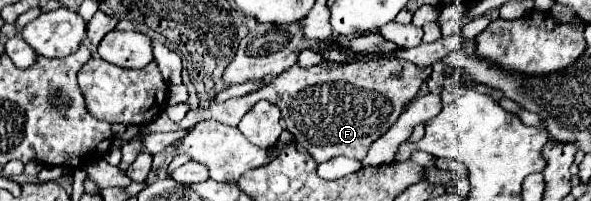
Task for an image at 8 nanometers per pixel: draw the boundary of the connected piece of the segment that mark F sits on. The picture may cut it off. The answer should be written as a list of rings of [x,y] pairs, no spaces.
[[[378,59],[378,61],[368,61],[368,63],[332,63],[332,61],[324,61],[324,63],[318,63],[318,65],[312,65],[312,67],[298,67],[298,65],[294,65],[294,67],[290,67],[288,71],[284,71],[280,77],[276,77],[270,85],[266,85],[266,87],[260,87],[258,91],[252,91],[252,93],[248,93],[248,95],[244,95],[244,97],[236,97],[236,99],[228,99],[226,103],[220,103],[220,105],[216,105],[216,103],[212,102],[210,106],[206,109],[198,108],[196,110],[189,111],[187,115],[180,122],[171,121],[167,115],[163,112],[158,117],[154,118],[146,125],[146,130],[150,133],[154,132],[171,132],[177,131],[178,129],[191,129],[196,124],[203,120],[216,120],[220,121],[220,123],[224,123],[224,125],[238,125],[240,123],[240,119],[244,117],[244,113],[246,111],[250,111],[260,99],[266,99],[266,101],[270,101],[270,103],[274,103],[274,105],[278,105],[280,107],[280,111],[282,111],[282,119],[284,119],[284,125],[286,125],[286,129],[294,135],[294,139],[296,139],[296,143],[298,143],[298,147],[300,149],[304,149],[304,151],[308,151],[312,157],[314,157],[314,161],[316,163],[324,163],[324,161],[328,161],[328,159],[332,159],[332,157],[338,157],[338,155],[344,155],[344,157],[354,157],[354,159],[358,159],[358,161],[362,161],[364,157],[366,157],[366,153],[368,153],[368,149],[370,149],[370,145],[380,137],[380,135],[384,135],[386,131],[388,131],[388,127],[400,117],[400,113],[406,109],[406,105],[416,97],[416,93],[418,93],[418,89],[420,89],[420,85],[426,81],[426,77],[430,75],[430,69],[420,69],[420,67],[416,67],[414,63],[410,63],[410,61],[404,61],[404,59]]]

